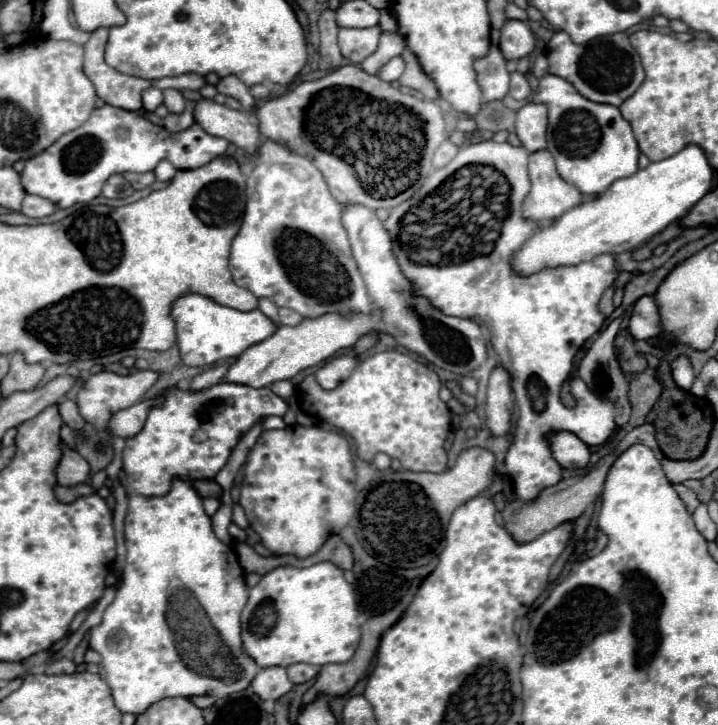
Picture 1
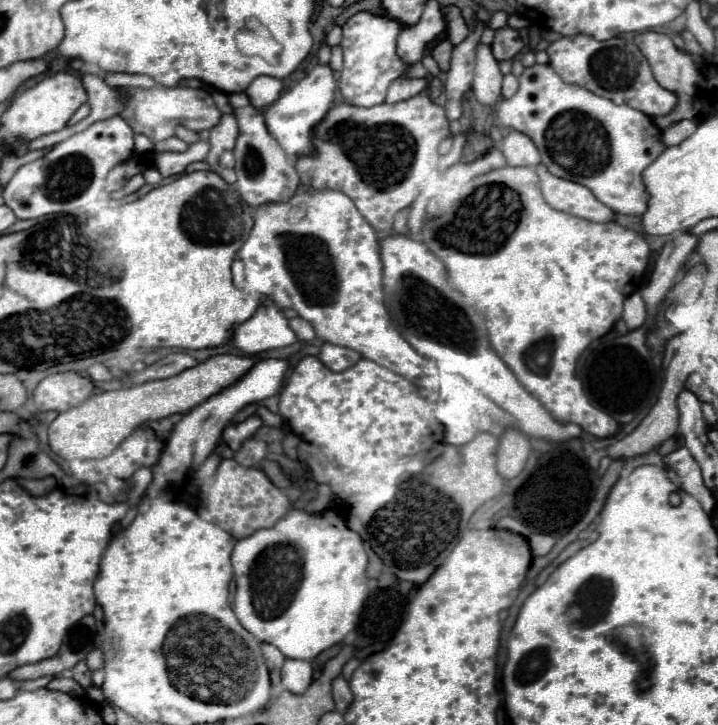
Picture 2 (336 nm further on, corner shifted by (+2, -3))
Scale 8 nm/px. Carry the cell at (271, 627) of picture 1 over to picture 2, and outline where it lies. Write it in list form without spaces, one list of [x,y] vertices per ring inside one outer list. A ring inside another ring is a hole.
[[[338,505],[322,513],[304,513],[292,507],[282,521],[270,529],[236,541],[232,569],[236,581],[234,613],[242,627],[260,643],[276,645],[288,659],[314,659],[324,649],[340,643],[354,627],[368,597],[368,555],[362,537],[346,525],[346,507]]]

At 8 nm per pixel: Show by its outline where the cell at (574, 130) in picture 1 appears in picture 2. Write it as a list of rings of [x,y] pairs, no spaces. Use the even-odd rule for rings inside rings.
[[[550,65],[526,67],[520,75],[520,87],[514,97],[502,99],[496,109],[498,123],[514,131],[526,133],[540,151],[542,165],[556,177],[570,179],[588,187],[598,201],[622,215],[642,215],[648,203],[648,191],[642,183],[642,171],[666,149],[662,143],[662,129],[646,113],[630,109],[628,105],[614,105],[606,97],[598,97],[580,85],[564,83]]]

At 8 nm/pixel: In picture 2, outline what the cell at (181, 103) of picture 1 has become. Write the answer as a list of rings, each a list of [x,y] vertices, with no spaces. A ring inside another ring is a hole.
[[[178,125],[178,127],[176,127],[176,137],[178,137],[178,139],[182,139],[182,141],[186,141],[188,145],[190,145],[190,143],[200,141],[200,133],[198,133],[198,131],[190,131],[190,129],[182,127],[182,125]]]

